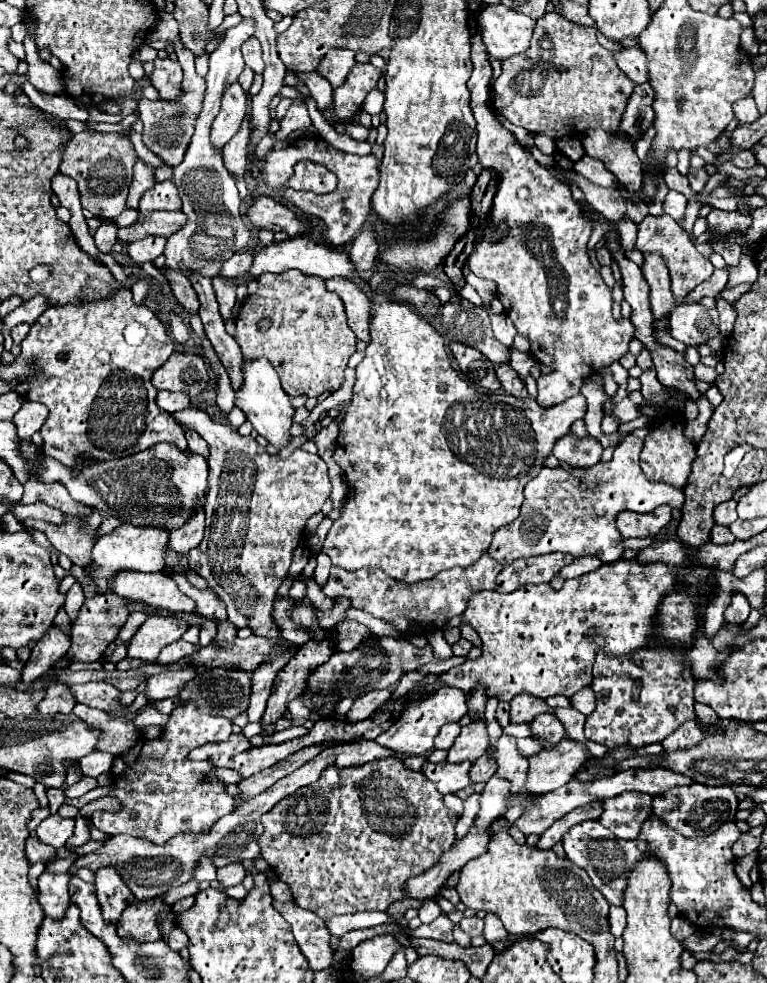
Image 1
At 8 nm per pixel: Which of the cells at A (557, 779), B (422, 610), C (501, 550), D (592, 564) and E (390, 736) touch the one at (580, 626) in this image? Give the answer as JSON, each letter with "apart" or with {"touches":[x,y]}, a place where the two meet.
{"A":"apart","B":{"touches":[472,596]},"C":{"touches":[611,562]},"D":{"touches":[585,573]},"E":{"touches":[456,687]}}

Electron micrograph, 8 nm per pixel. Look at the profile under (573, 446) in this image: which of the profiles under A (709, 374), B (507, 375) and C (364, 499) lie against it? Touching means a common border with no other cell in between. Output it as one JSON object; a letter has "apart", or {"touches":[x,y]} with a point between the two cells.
{"A":"apart","B":"apart","C":{"touches":[558,439]}}

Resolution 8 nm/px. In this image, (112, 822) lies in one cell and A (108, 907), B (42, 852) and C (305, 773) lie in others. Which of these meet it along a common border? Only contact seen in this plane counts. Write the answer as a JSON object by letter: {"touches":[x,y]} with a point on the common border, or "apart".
{"A":"apart","B":"apart","C":{"touches":[176,834]}}

